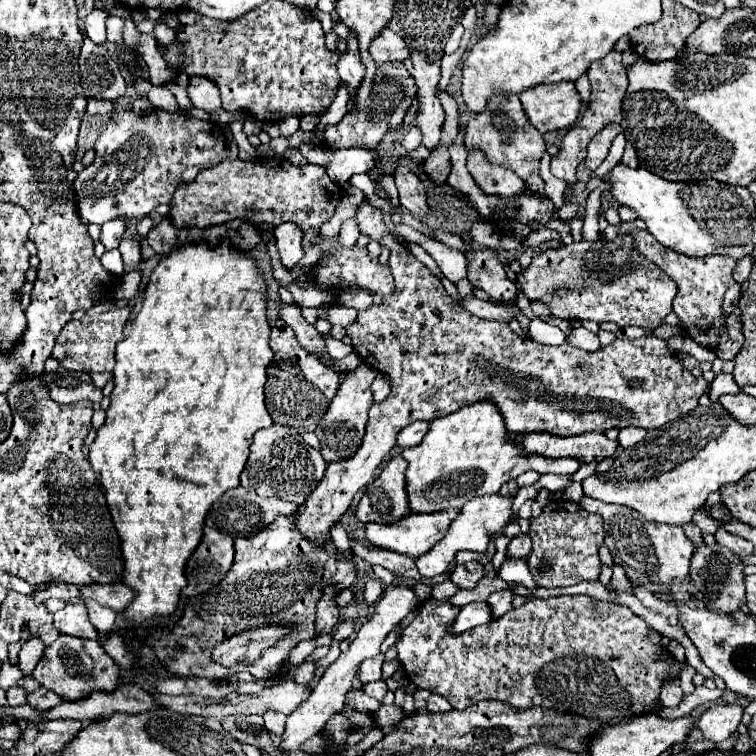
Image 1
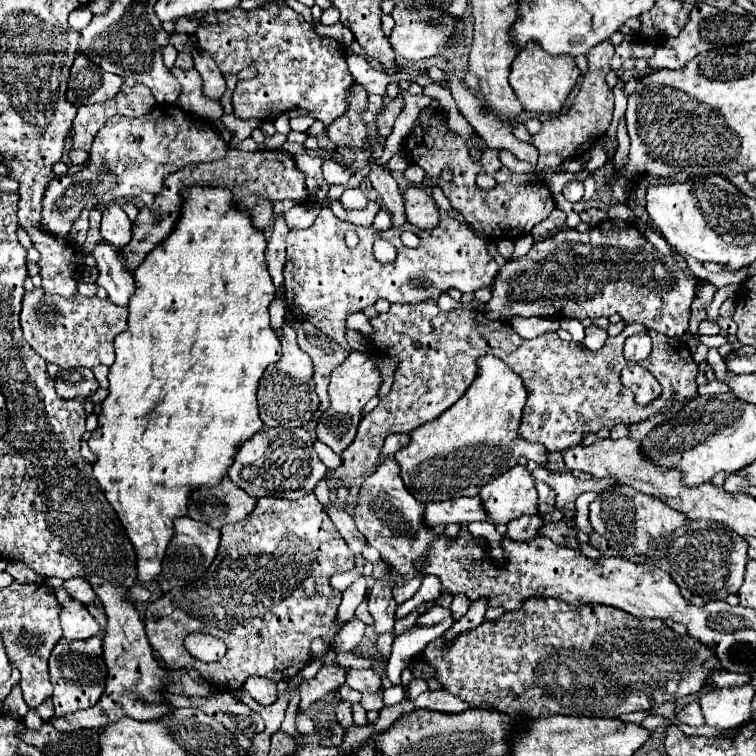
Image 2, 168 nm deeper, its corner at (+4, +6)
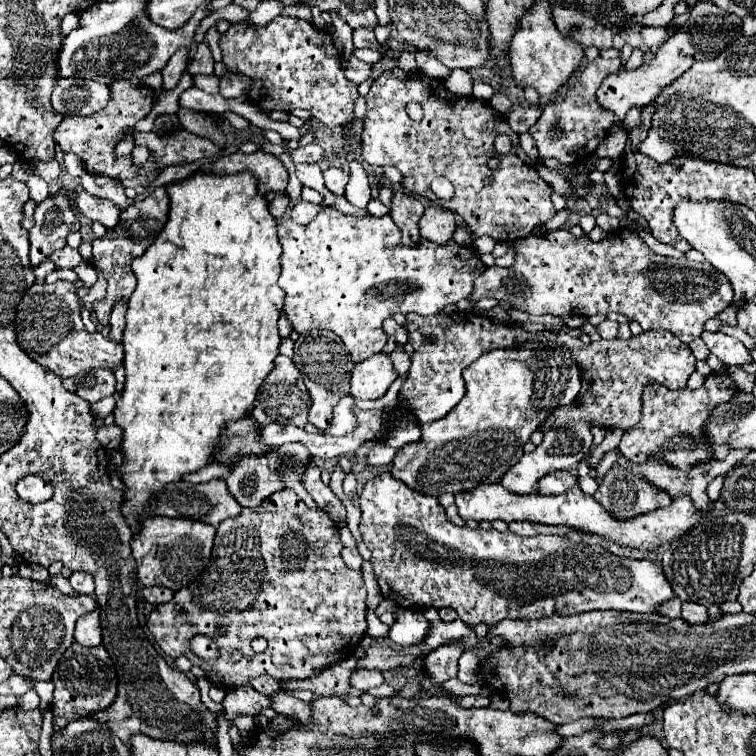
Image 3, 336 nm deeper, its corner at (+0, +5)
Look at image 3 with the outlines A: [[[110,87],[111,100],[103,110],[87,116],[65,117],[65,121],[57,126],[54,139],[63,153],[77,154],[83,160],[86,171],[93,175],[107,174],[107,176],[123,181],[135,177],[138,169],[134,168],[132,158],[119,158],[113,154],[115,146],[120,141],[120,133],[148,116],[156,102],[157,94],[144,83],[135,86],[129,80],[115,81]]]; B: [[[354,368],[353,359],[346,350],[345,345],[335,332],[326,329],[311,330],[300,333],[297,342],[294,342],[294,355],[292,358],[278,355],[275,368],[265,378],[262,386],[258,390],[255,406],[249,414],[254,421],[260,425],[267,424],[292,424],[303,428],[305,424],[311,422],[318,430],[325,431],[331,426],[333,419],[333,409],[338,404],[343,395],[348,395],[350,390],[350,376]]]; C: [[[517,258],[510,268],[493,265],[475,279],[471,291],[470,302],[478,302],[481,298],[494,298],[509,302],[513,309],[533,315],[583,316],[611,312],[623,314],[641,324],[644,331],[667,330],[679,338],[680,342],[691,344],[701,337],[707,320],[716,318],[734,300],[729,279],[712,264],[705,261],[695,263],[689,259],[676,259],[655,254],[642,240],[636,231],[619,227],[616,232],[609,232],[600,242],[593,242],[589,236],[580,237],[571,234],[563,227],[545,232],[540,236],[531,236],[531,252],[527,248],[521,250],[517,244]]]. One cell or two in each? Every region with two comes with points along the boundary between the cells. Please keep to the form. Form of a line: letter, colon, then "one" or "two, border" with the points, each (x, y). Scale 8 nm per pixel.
A: one
B: two, border (292, 358), (310, 396), (308, 420)
C: one

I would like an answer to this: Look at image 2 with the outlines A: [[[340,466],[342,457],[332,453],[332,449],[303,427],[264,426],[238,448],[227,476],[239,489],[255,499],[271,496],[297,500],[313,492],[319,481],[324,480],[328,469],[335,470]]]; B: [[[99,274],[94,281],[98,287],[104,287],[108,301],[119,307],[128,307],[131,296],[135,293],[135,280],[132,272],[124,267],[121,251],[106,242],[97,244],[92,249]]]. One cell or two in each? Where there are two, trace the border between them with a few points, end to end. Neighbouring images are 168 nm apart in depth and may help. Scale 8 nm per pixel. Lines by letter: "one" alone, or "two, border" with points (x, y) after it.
A: two, border (314, 437), (314, 450), (328, 468)
B: one

